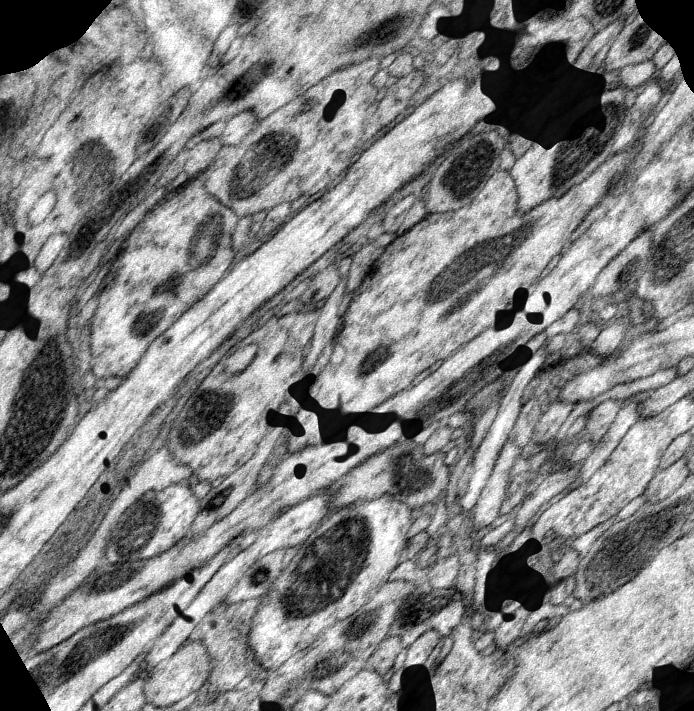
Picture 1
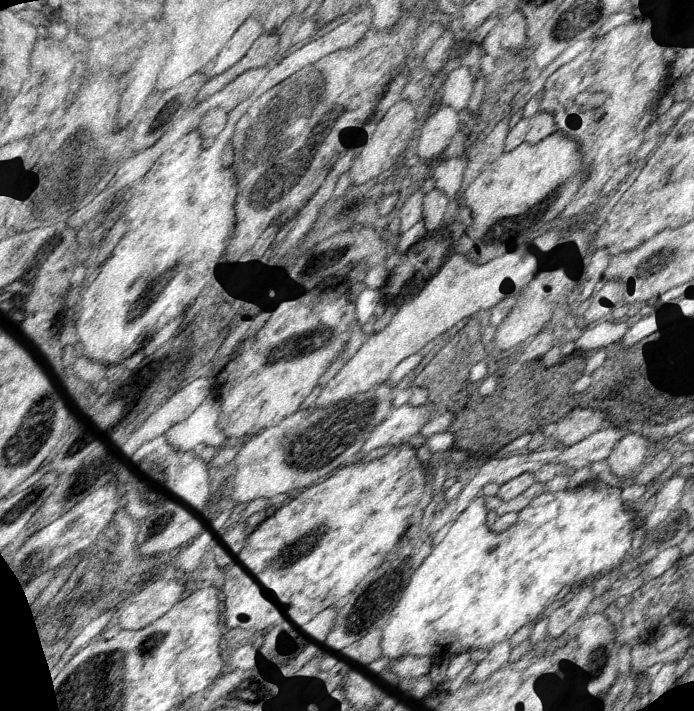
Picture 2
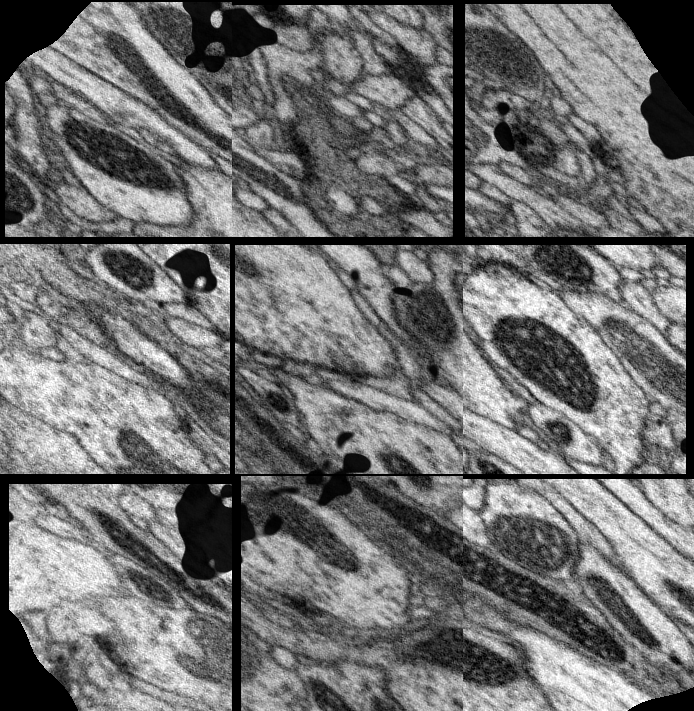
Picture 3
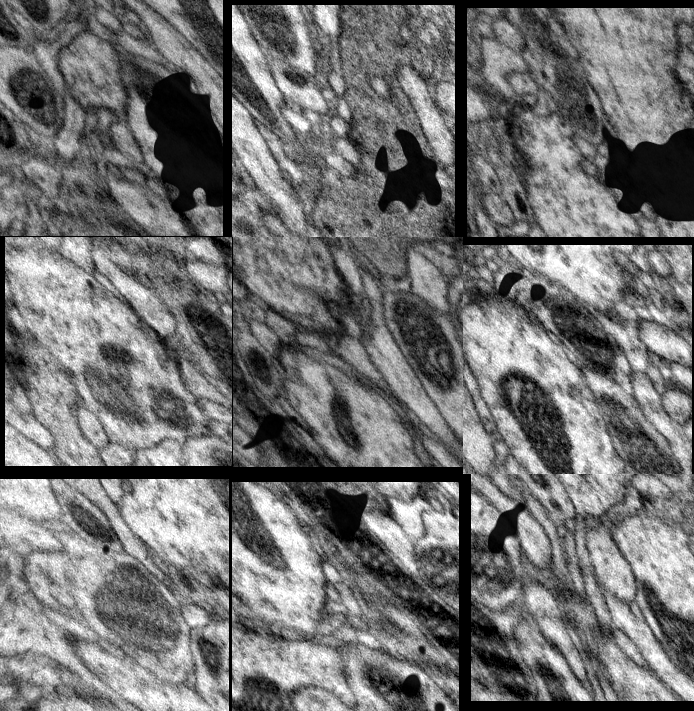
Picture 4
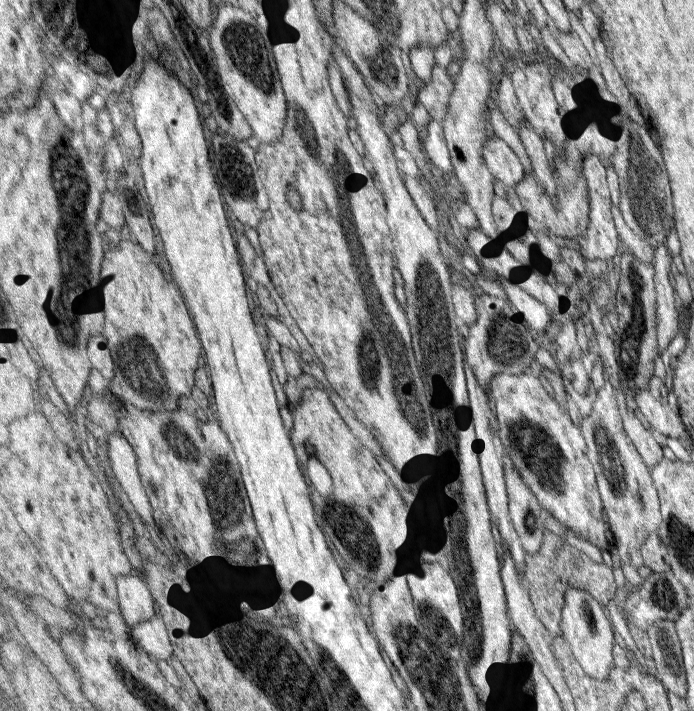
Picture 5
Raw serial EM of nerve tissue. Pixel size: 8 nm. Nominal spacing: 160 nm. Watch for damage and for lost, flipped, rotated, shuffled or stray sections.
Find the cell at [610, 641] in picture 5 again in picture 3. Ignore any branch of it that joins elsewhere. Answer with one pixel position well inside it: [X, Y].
[664, 485]

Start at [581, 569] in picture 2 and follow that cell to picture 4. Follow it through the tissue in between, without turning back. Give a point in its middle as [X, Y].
[587, 230]

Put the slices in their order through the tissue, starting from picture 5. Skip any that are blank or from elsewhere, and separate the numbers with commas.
5, 1, 3, 4, 2

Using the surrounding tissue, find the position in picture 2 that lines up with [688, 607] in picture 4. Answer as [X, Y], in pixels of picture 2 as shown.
[121, 699]

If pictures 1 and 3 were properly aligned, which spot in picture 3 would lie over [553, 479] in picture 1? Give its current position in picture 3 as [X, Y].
[432, 139]

